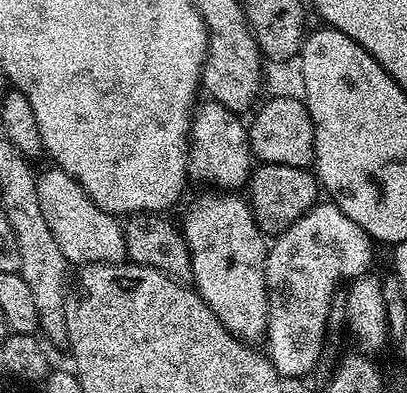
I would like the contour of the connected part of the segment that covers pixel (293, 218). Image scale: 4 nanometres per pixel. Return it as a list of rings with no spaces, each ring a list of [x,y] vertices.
[[[263,165],[258,168],[251,182],[251,189],[245,196],[245,210],[251,216],[251,223],[254,225],[255,232],[259,240],[265,245],[278,245],[284,239],[289,237],[289,233],[293,233],[293,229],[297,229],[297,225],[301,225],[306,221],[308,215],[320,206],[321,188],[319,179],[315,175],[314,170],[310,166],[304,165]]]

